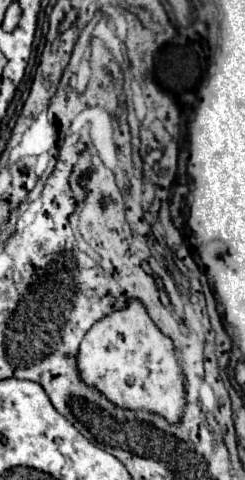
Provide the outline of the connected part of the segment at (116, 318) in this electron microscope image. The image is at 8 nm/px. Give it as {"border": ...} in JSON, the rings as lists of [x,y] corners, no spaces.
{"border":[[[128,298],[122,310],[114,310],[112,314],[104,316],[86,332],[78,352],[78,372],[86,386],[98,390],[118,408],[146,410],[162,416],[168,424],[182,422],[182,414],[186,410],[186,376],[178,362],[178,352],[172,340],[152,322],[146,306],[138,298]]]}

